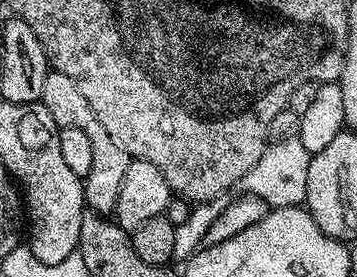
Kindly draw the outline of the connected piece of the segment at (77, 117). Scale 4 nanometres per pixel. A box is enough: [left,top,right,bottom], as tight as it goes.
[41,72,131,215]

